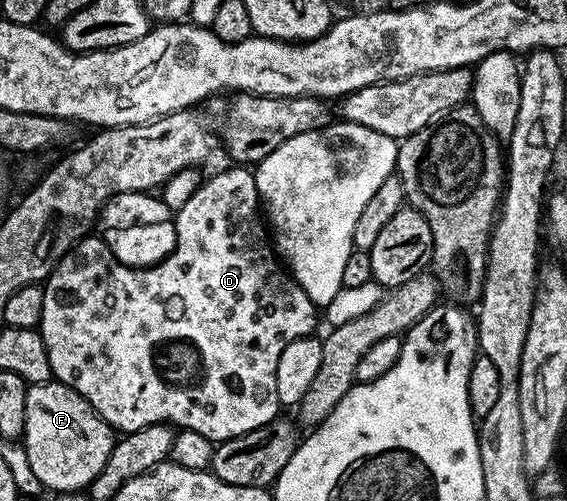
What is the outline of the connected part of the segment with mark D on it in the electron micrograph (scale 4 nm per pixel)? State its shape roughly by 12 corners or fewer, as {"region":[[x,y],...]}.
{"region":[[255,175],[207,177],[176,248],[92,234],[43,281],[53,377],[117,433],[281,415],[318,308]]}

